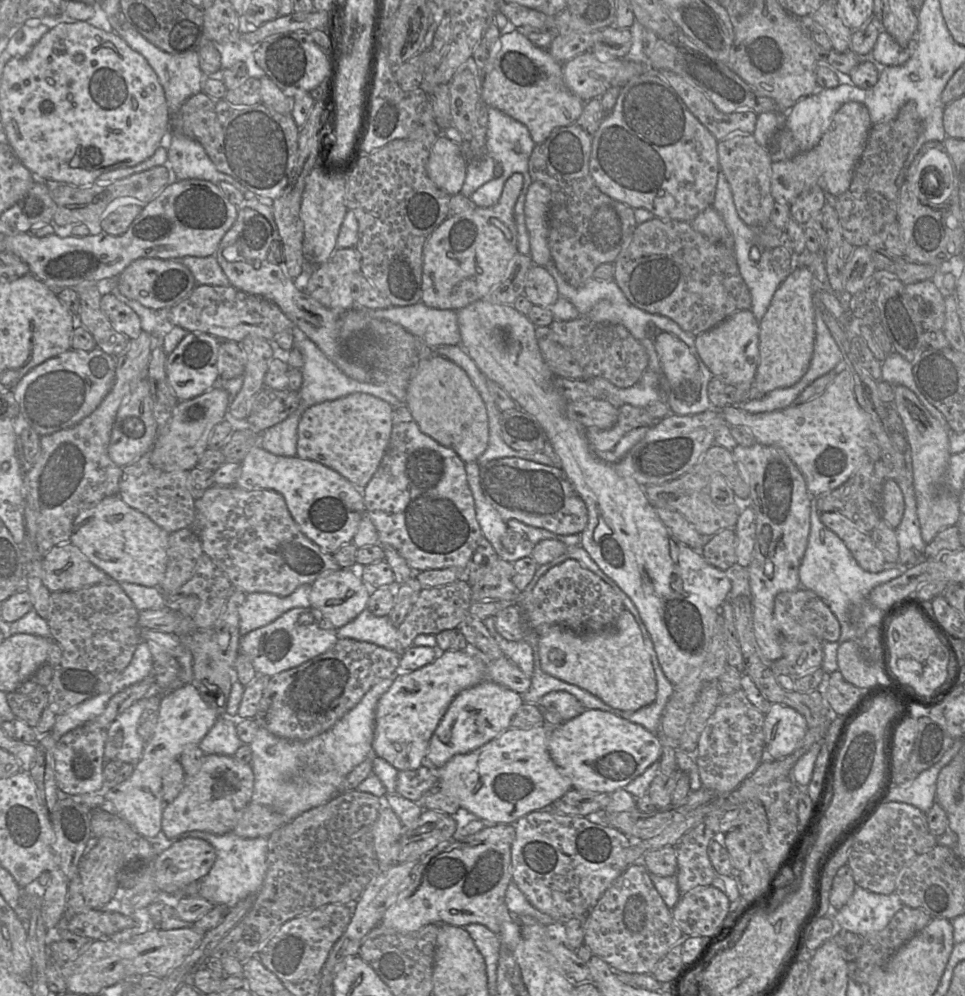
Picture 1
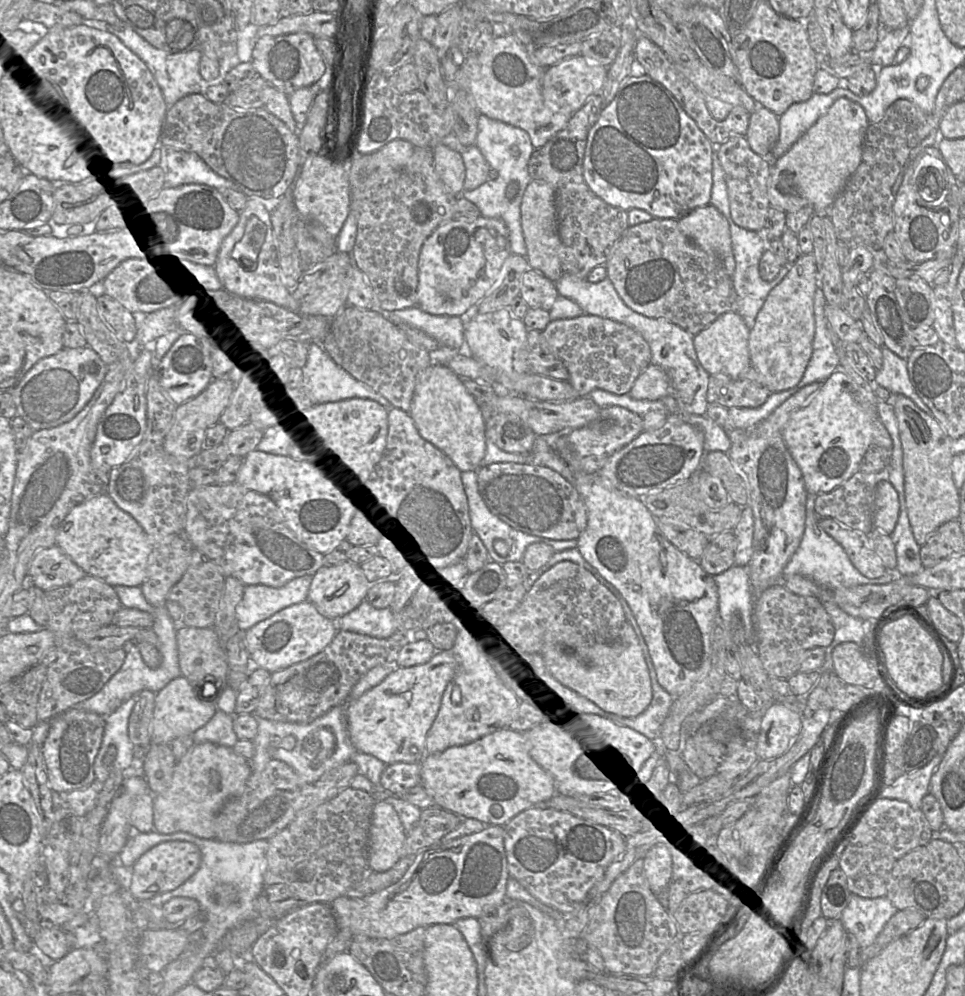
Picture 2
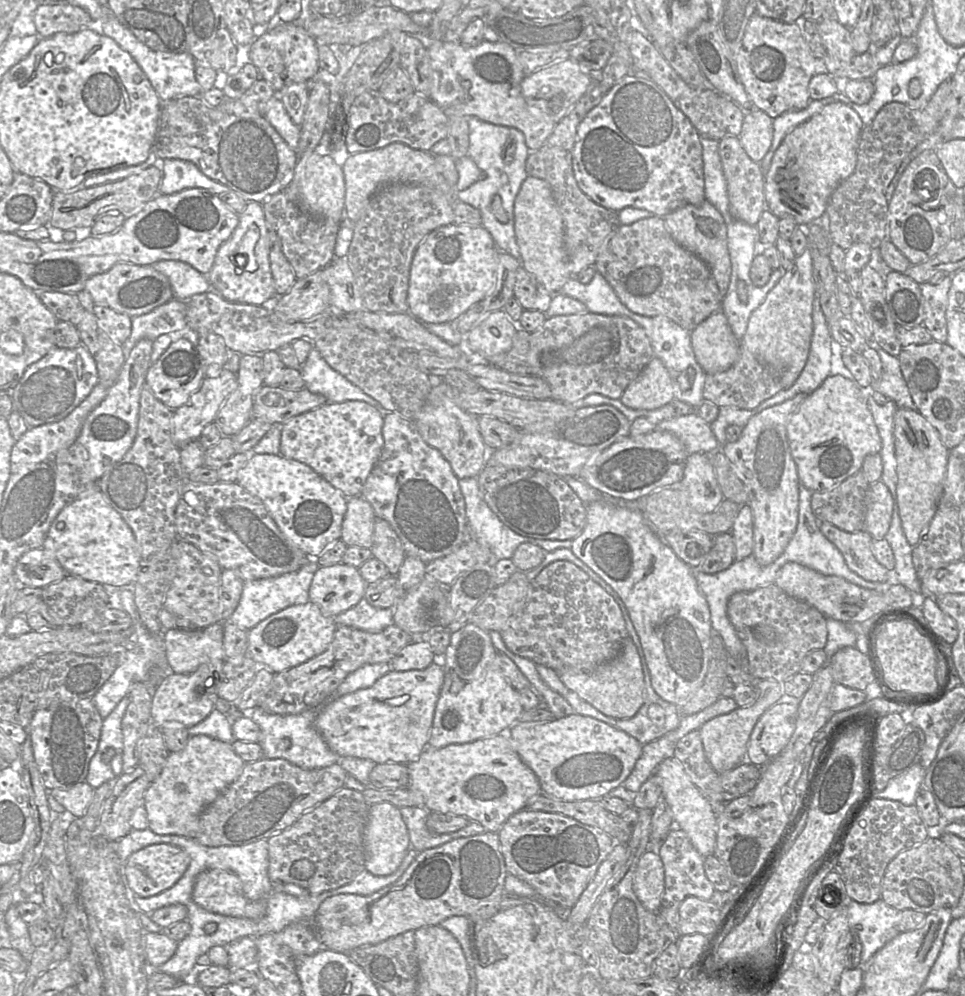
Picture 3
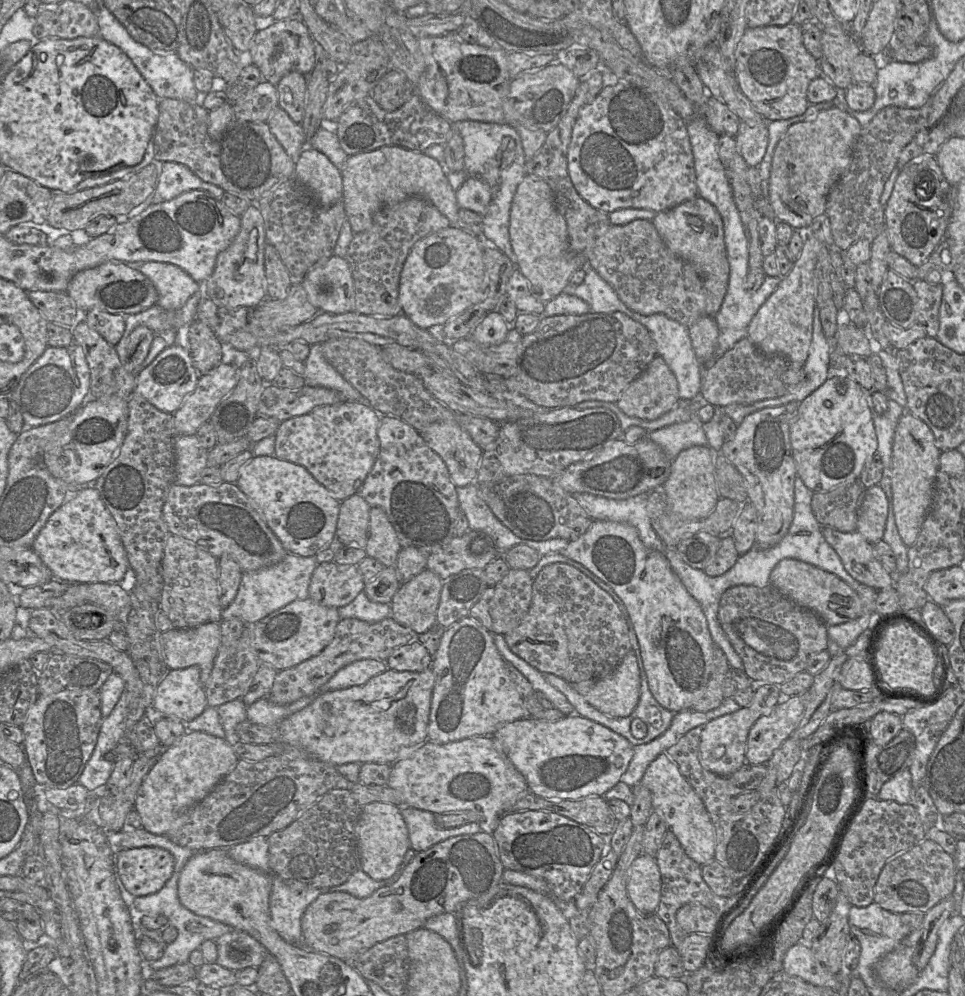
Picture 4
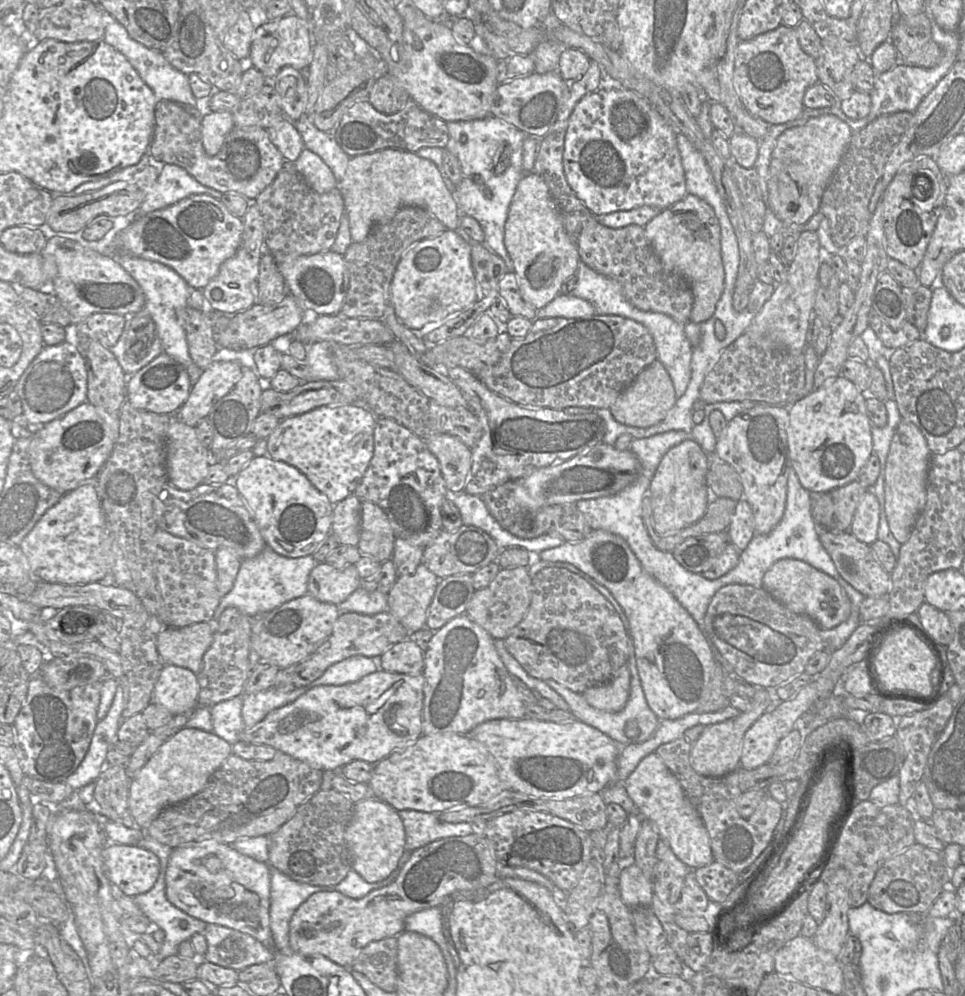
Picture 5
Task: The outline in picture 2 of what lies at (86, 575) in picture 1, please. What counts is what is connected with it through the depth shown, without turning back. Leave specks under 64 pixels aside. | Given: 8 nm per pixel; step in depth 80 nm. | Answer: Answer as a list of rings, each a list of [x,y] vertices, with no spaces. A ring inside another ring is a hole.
[[[57,545],[39,550],[27,570],[29,583],[43,591],[71,585],[86,575]]]

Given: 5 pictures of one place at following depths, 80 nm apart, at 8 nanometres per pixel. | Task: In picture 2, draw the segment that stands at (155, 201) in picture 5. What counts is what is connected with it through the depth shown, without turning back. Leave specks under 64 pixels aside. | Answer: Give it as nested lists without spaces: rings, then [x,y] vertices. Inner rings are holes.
[[[163,148],[158,166],[166,172],[165,186],[167,187],[203,184],[216,189],[237,190],[234,183],[215,173],[196,153]]]

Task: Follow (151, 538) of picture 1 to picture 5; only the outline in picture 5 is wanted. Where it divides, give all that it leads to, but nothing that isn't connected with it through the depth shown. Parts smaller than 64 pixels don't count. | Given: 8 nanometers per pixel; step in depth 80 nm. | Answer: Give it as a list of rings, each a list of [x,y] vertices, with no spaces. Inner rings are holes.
[[[93,481],[67,492],[47,509],[19,547],[37,581],[74,585],[101,582],[111,575],[113,540]]]

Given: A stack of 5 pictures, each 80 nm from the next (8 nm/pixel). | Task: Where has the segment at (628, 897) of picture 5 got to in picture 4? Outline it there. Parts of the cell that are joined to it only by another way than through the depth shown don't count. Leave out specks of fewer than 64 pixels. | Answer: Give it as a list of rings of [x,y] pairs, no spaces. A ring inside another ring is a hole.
[[[640,854],[631,864],[627,893],[643,915],[656,912],[661,894],[661,874],[655,856]]]

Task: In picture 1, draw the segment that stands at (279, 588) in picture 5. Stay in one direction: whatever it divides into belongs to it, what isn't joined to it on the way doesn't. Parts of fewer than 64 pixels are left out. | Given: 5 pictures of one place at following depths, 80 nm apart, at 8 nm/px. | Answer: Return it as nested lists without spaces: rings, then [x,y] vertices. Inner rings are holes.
[[[303,584],[288,596],[279,596],[266,592],[246,593],[245,601],[239,608],[239,632],[241,636],[268,625],[293,608],[310,607],[310,592],[311,584]]]

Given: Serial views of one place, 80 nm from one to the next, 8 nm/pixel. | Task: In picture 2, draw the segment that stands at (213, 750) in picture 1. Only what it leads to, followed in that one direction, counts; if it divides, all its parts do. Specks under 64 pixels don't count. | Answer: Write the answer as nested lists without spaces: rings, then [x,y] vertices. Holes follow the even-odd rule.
[[[217,710],[214,716],[192,734],[195,744],[211,742],[233,748],[239,740],[234,732],[234,716]]]

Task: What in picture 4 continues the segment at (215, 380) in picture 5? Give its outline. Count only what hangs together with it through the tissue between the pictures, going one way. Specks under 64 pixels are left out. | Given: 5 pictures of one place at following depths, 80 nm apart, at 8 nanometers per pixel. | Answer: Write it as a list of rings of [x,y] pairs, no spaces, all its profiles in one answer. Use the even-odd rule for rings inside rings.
[[[220,363],[199,377],[194,391],[173,414],[176,435],[195,435],[237,385],[239,368]]]

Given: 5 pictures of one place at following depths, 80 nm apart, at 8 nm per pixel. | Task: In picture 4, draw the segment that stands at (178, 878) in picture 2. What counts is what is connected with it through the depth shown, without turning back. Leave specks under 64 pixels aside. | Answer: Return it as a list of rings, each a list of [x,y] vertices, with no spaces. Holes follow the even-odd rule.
[[[138,847],[115,853],[115,871],[134,897],[163,888],[174,872],[173,855],[159,847]]]

